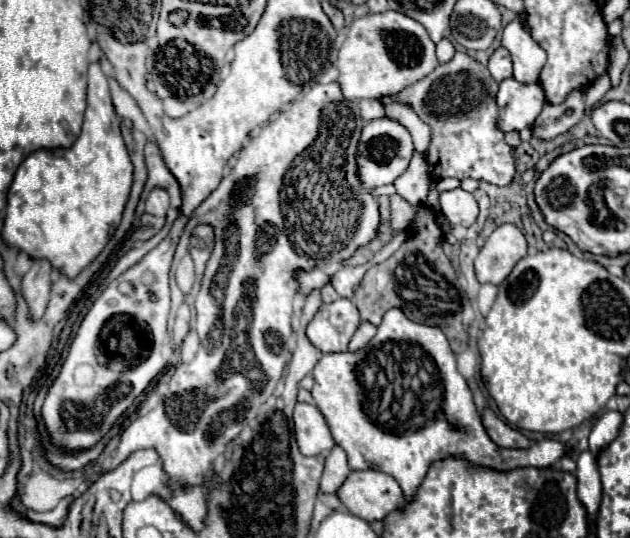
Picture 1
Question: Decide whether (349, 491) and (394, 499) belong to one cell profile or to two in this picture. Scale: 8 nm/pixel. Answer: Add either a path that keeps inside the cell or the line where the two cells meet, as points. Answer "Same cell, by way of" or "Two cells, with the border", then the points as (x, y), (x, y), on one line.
Same cell, by way of (357, 485), (374, 496)

